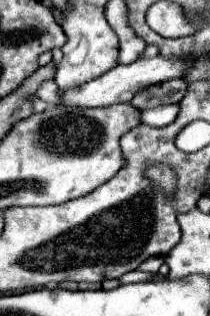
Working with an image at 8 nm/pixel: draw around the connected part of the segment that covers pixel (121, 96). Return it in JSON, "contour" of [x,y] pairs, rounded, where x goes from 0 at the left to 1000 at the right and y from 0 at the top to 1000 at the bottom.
{"contour":[[[743,177],[743,184],[667,184],[600,209],[543,209],[476,247],[448,247],[362,278],[286,285],[276,291],[286,329],[362,335],[362,342],[486,342],[486,335],[533,335],[533,329],[571,329],[571,323],[619,323],[648,291],[667,291],[724,266],[752,266],[752,259],[781,259],[810,247],[867,247],[867,234],[895,222],[895,203],[905,196],[876,196],[876,190],[800,190],[781,177]]]}

